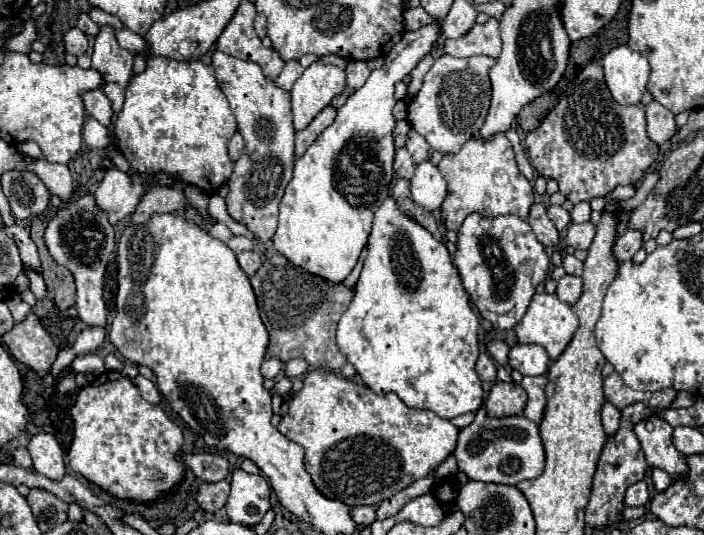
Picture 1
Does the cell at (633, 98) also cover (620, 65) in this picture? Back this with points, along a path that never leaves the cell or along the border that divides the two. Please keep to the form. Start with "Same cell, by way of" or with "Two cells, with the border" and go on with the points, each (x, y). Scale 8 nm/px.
Same cell, by way of (629, 80)

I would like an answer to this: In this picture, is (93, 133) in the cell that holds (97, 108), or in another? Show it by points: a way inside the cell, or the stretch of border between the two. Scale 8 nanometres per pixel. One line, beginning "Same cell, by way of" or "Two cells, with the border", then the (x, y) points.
Two cells, with the border (87, 115), (90, 115), (92, 118), (98, 120), (98, 122), (101, 125), (109, 127)

